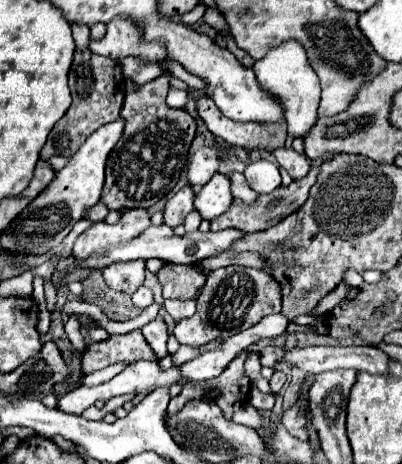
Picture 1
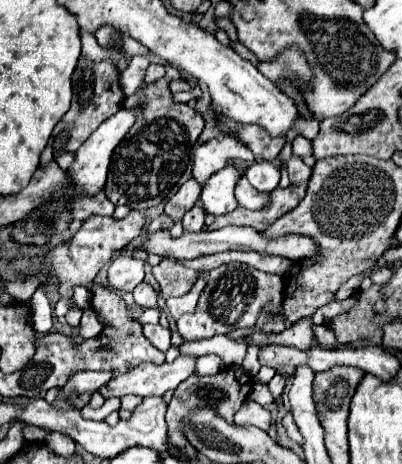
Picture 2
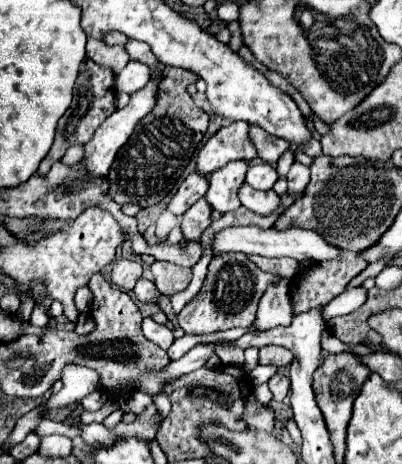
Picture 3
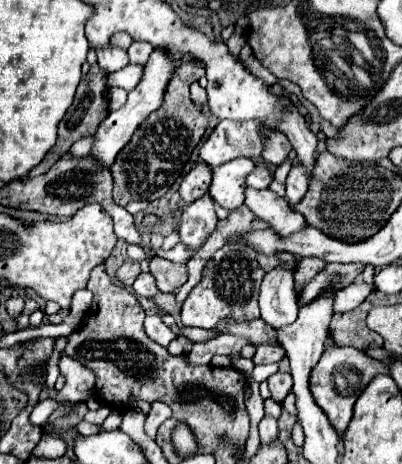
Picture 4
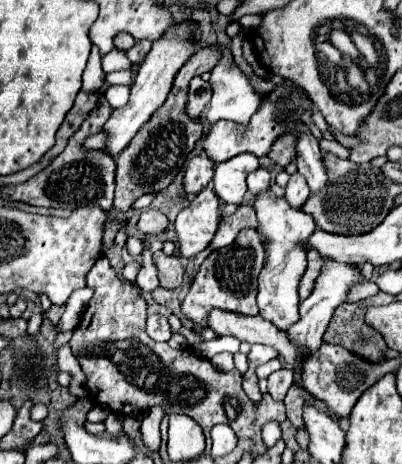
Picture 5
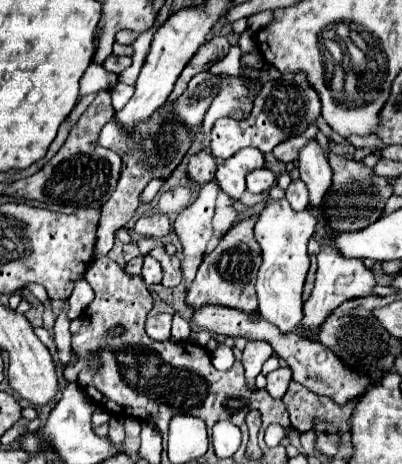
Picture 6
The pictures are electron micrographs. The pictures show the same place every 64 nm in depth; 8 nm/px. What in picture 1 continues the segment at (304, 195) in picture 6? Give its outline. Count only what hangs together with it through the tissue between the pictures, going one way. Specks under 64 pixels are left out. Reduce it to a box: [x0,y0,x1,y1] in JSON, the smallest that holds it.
[272,148,310,180]

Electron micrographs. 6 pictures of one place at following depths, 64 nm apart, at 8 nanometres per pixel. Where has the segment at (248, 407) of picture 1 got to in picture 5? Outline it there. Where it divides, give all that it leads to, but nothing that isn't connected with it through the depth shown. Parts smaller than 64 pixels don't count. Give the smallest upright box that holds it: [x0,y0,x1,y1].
[262,422,282,448]

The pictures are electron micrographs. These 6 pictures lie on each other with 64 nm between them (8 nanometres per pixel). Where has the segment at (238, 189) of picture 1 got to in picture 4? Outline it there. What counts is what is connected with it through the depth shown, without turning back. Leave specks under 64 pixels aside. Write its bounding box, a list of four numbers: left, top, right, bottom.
[244,188,308,238]

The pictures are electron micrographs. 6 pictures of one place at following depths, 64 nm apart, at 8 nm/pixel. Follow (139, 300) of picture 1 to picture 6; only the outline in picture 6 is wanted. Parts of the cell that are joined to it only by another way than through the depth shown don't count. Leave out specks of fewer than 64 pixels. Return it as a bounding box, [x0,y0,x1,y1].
[142,256,162,286]

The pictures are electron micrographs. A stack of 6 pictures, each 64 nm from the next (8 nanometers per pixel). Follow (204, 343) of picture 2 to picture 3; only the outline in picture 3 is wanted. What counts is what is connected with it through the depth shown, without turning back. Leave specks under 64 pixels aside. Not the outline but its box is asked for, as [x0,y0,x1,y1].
[218,348,244,366]

